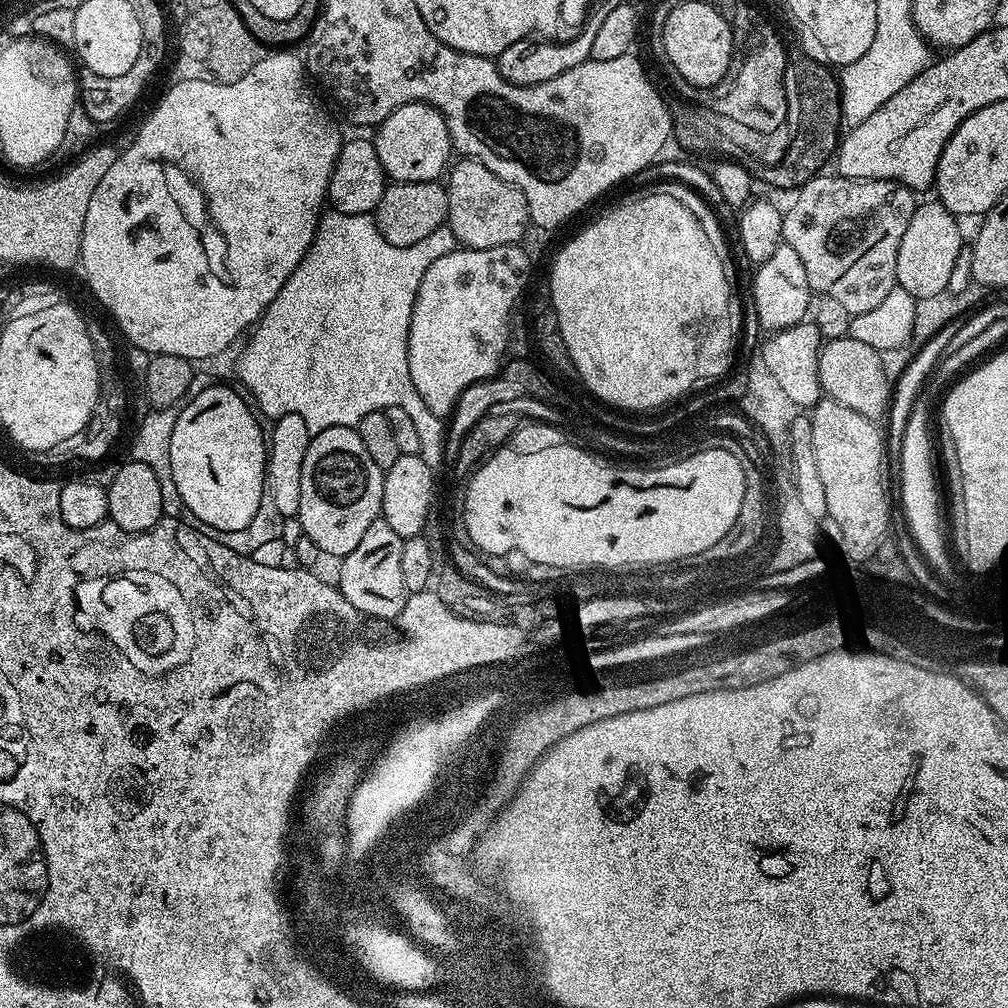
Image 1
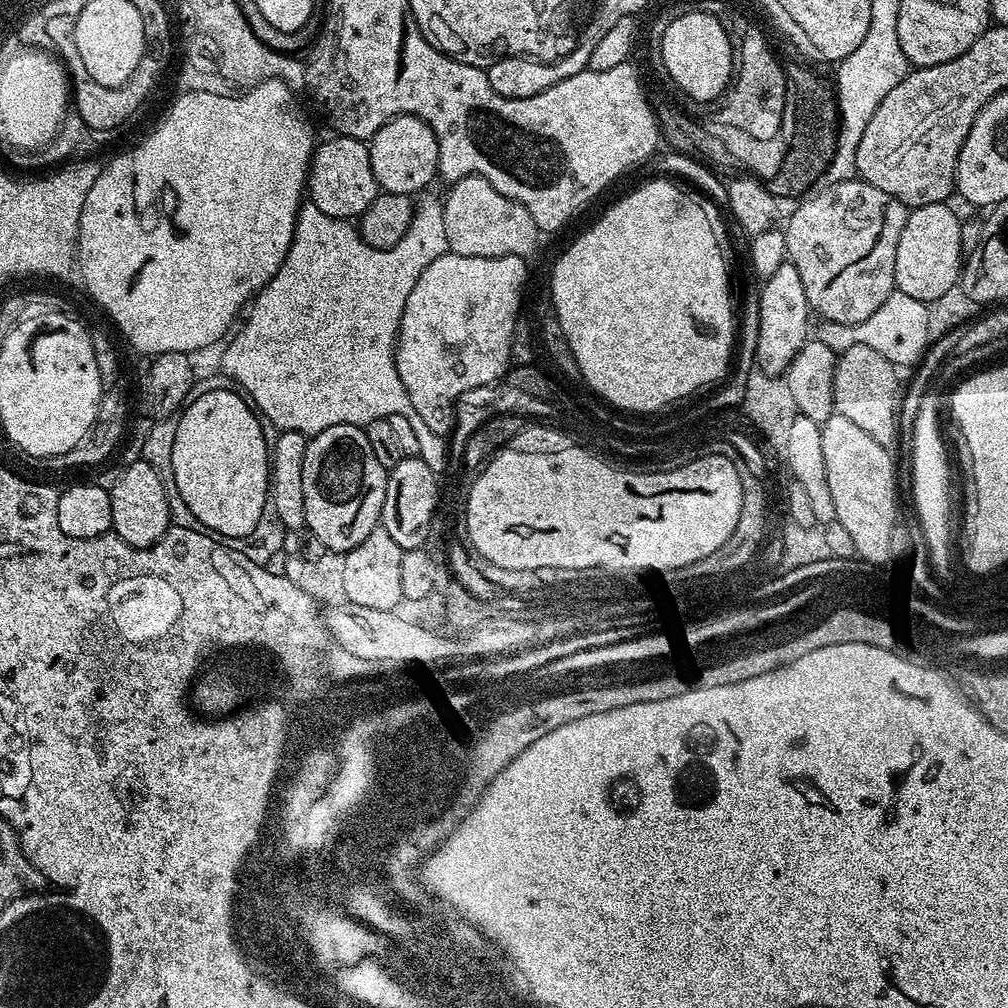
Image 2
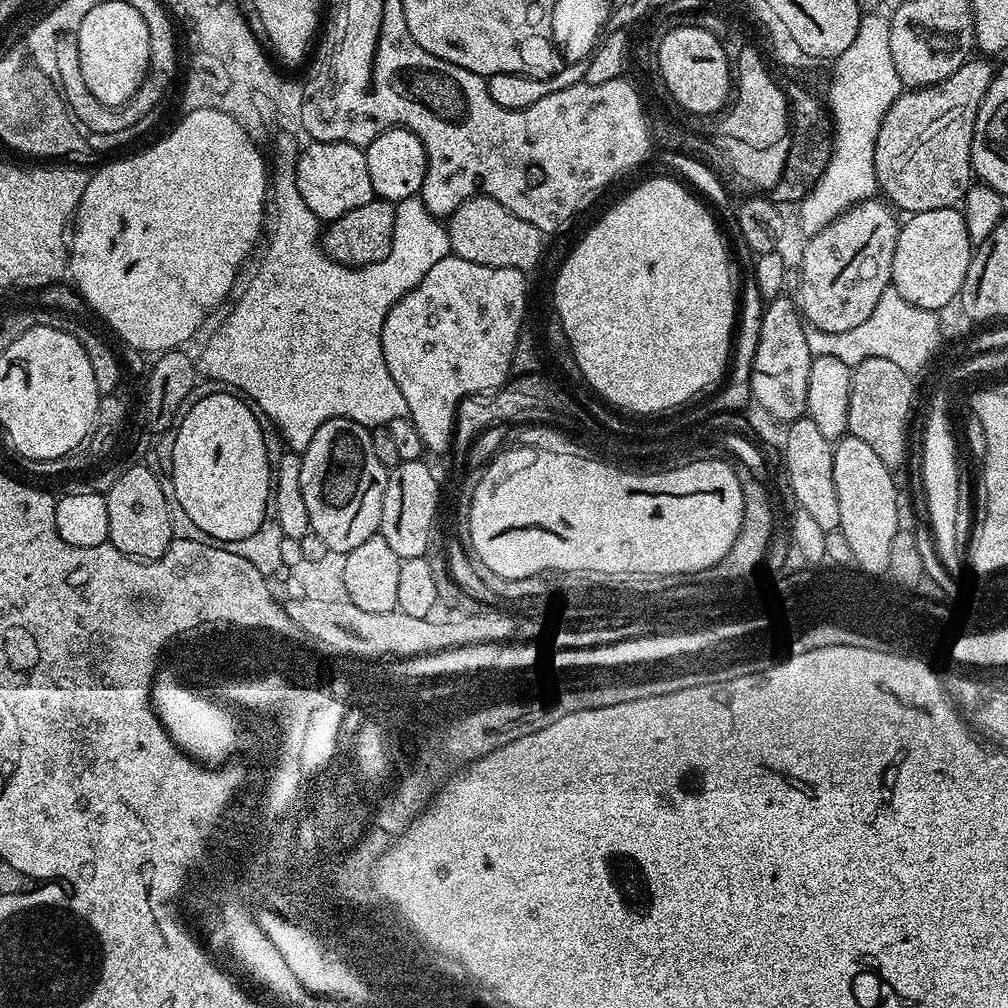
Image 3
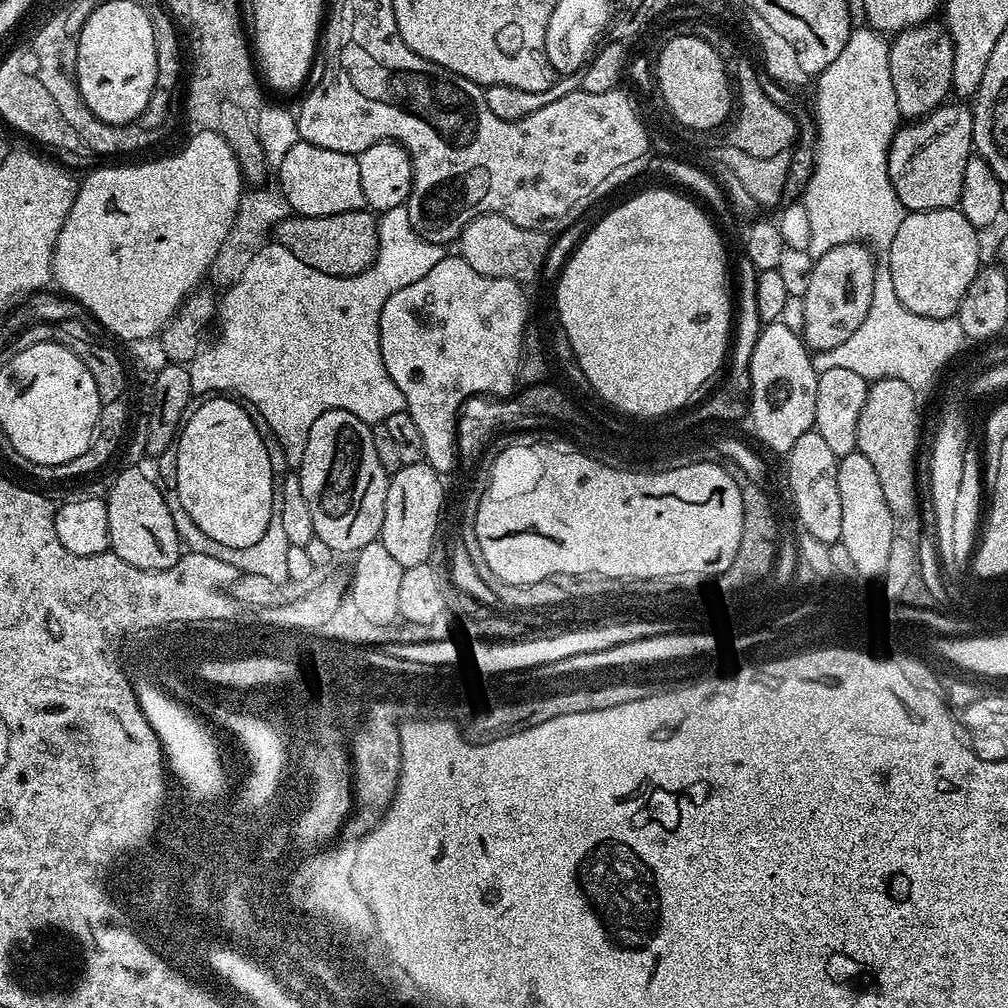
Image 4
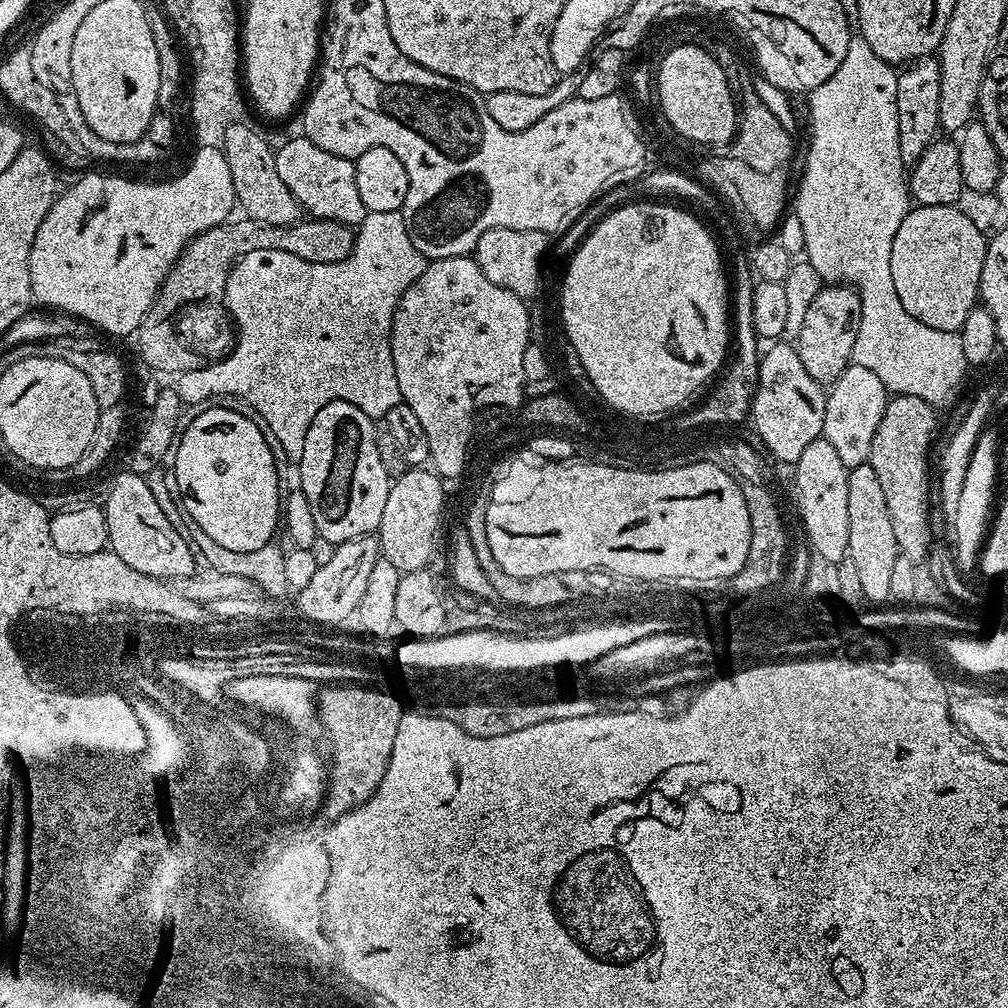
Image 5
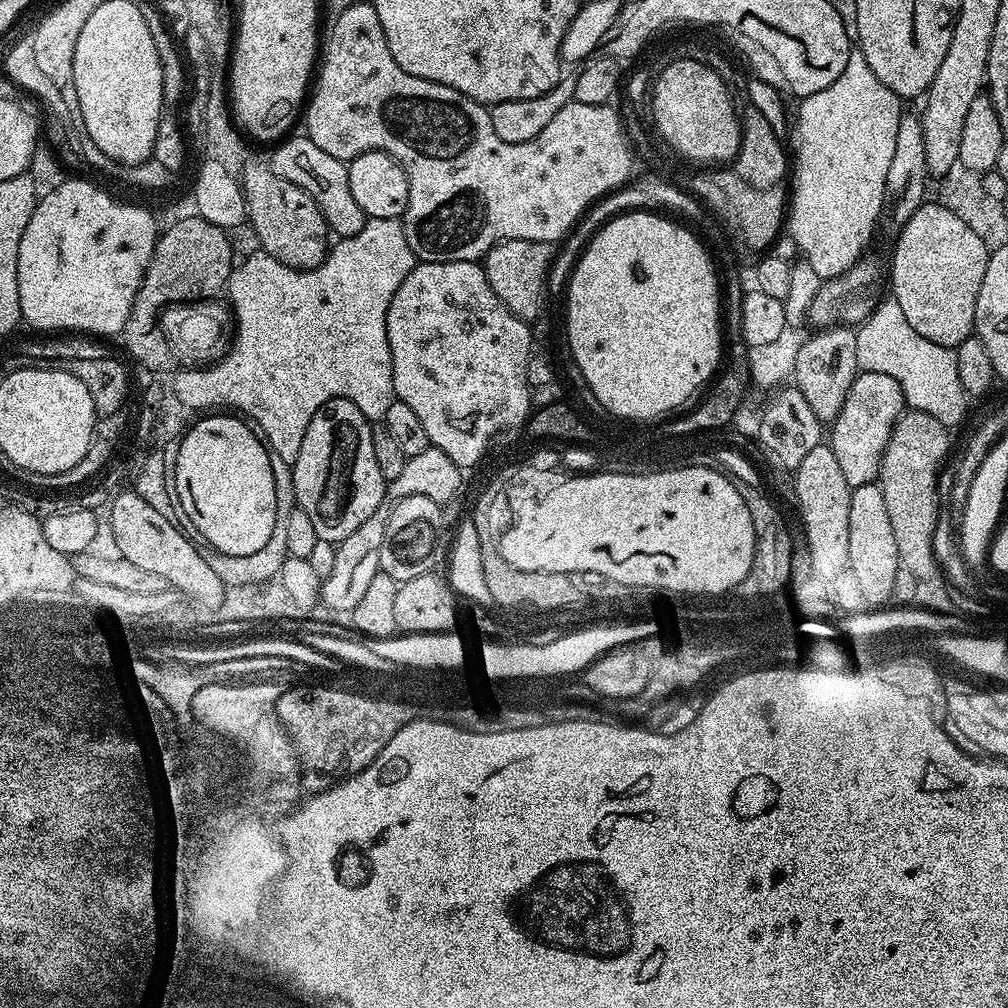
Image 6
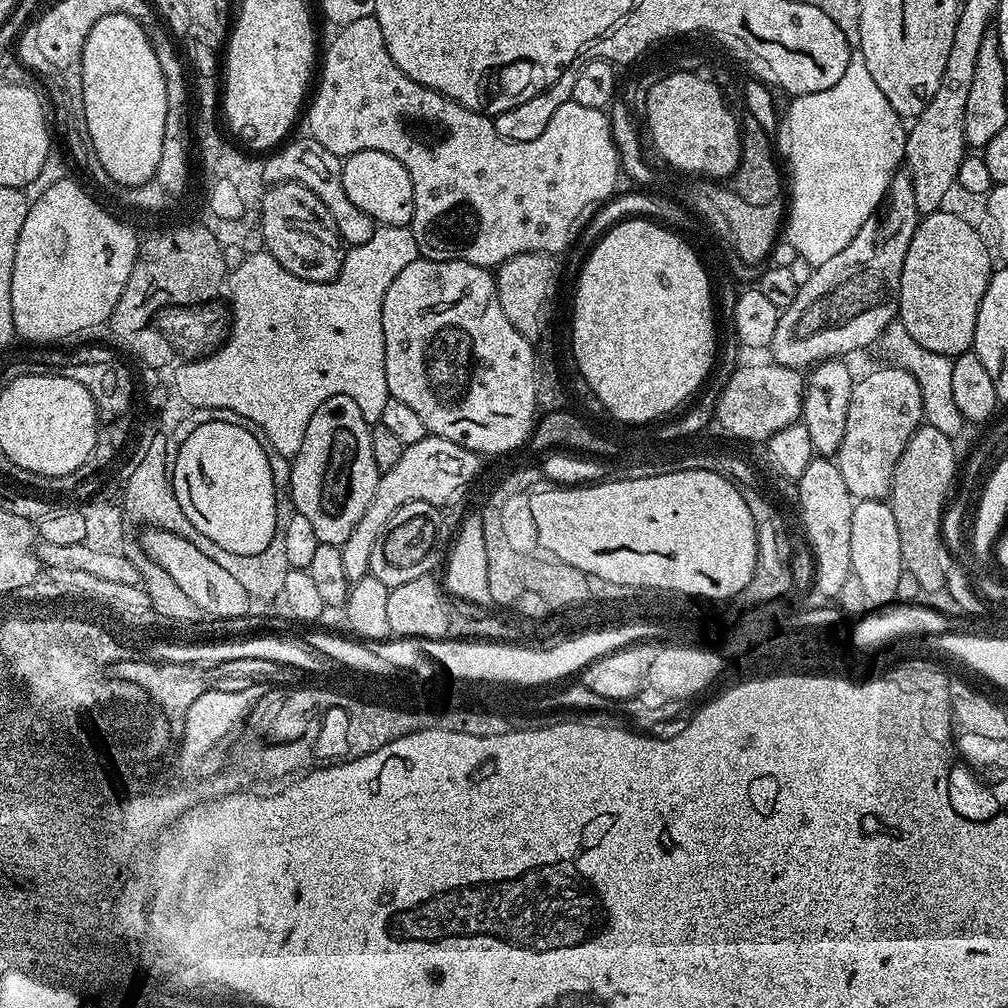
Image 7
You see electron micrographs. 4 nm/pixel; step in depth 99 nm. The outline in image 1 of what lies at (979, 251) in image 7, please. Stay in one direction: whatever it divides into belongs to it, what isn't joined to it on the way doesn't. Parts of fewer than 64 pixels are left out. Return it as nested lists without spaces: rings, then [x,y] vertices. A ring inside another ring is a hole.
[[[929,198],[925,204],[924,201],[917,203],[910,226],[906,226],[906,234],[902,234],[902,246],[898,246],[897,285],[917,300],[948,291],[950,274],[954,270],[954,262],[958,262],[961,247],[958,222],[952,212],[935,198]]]

